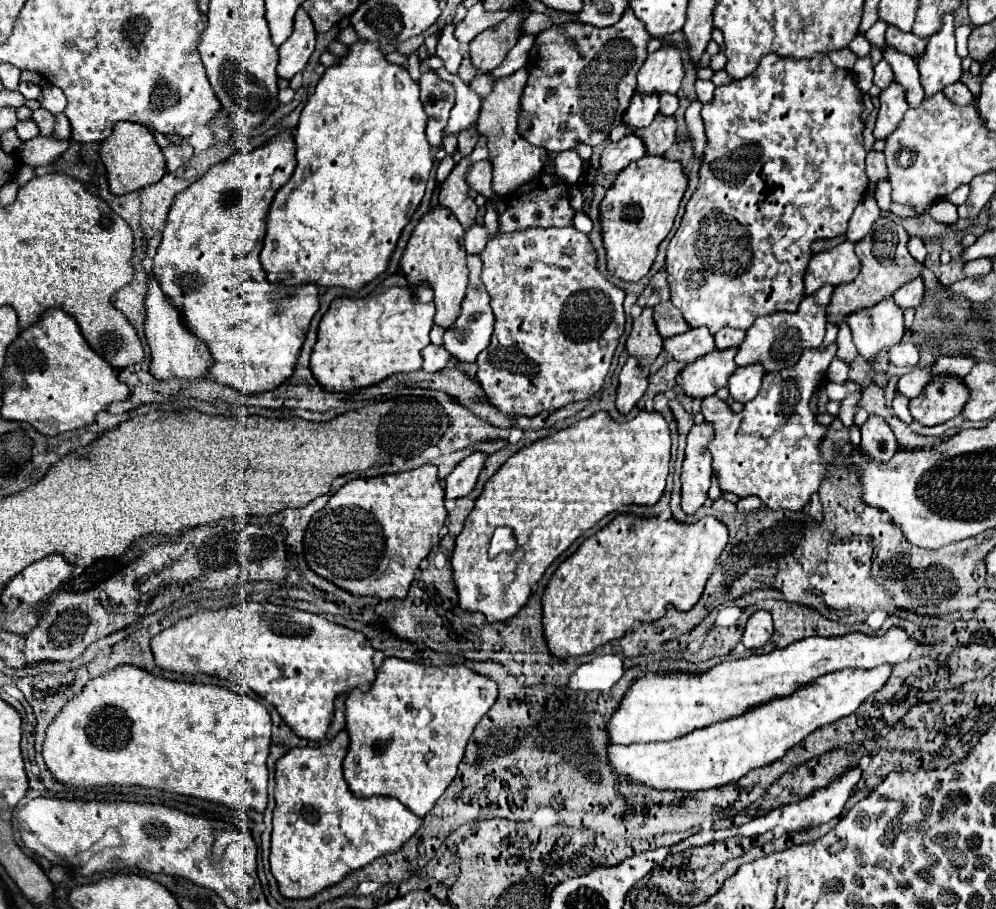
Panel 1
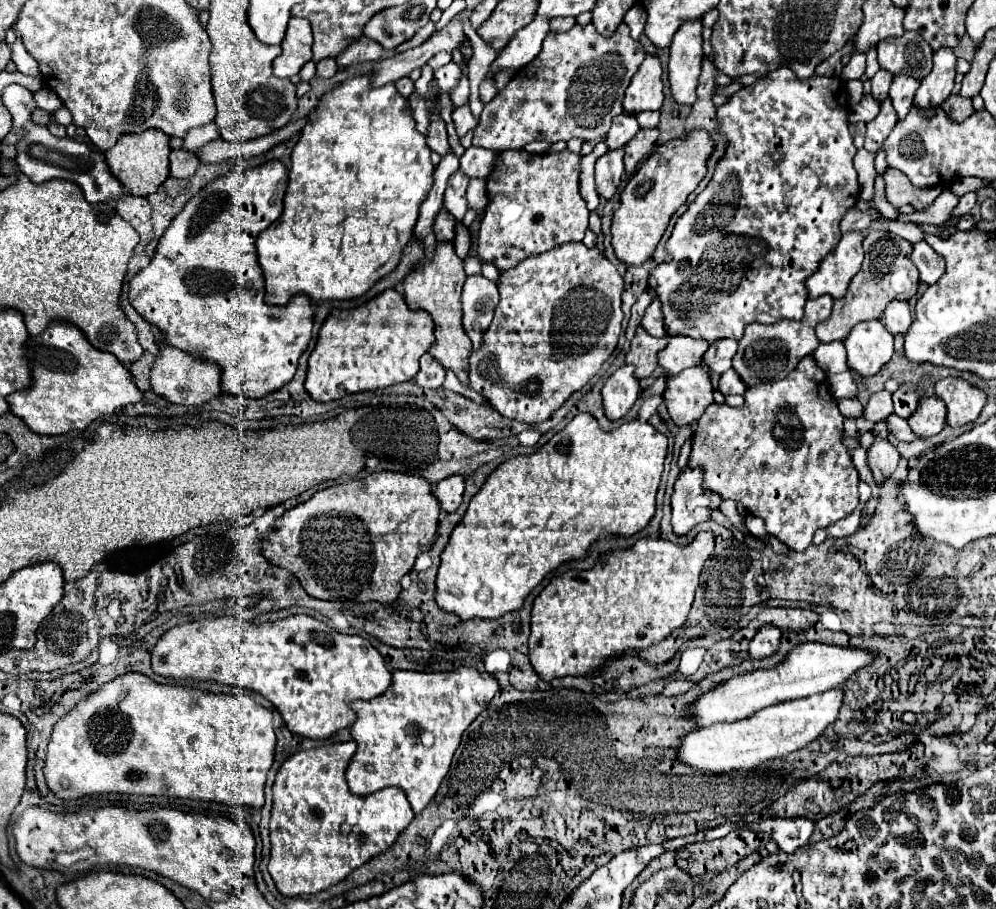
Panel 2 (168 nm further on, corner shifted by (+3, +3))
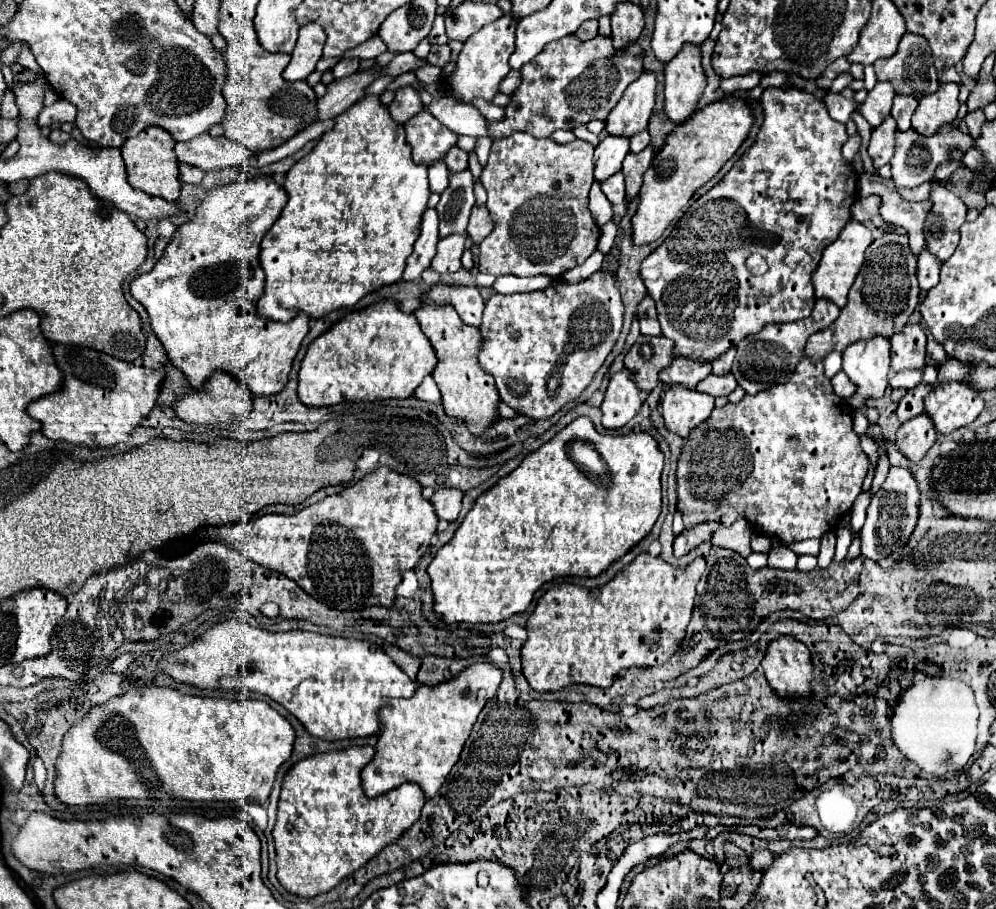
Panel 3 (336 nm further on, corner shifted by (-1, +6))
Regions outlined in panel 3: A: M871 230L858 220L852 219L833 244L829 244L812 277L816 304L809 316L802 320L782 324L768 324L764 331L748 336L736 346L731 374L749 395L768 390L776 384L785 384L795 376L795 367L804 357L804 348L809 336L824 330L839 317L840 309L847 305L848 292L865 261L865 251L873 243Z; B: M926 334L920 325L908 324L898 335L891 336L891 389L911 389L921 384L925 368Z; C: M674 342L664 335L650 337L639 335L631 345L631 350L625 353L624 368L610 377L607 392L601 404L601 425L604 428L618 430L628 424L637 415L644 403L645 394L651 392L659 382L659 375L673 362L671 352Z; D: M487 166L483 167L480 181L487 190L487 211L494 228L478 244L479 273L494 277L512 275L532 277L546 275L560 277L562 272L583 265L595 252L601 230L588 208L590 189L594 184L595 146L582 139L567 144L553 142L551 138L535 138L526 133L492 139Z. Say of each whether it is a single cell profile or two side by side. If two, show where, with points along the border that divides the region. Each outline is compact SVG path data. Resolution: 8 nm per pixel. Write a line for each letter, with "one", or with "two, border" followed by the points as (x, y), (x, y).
A: two, border (816, 299), (829, 299), (840, 308)
B: two, border (921, 369), (906, 367), (891, 373)
C: two, border (624, 368), (626, 367), (632, 373), (634, 384), (644, 394)
D: one

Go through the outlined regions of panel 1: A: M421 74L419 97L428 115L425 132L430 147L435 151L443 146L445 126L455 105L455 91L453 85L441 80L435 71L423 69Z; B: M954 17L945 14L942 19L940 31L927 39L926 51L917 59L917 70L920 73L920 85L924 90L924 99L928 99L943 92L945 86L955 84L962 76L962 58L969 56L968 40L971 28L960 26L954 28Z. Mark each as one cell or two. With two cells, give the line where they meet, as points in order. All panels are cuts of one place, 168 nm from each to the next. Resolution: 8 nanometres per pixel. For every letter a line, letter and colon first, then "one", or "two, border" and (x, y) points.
A: one
B: two, border (955, 28), (955, 49), (961, 59)

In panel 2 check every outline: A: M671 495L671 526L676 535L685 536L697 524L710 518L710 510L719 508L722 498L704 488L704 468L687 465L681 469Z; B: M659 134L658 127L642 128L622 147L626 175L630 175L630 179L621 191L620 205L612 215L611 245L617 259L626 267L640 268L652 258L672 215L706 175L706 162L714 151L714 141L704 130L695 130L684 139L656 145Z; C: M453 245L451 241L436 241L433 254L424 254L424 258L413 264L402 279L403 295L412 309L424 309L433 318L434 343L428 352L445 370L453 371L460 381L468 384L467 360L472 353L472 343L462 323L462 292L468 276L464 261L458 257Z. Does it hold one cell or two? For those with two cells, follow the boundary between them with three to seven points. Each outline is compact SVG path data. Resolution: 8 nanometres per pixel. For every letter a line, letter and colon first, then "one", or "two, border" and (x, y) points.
A: one
B: two, border (656, 146), (642, 161), (630, 175)
C: one

